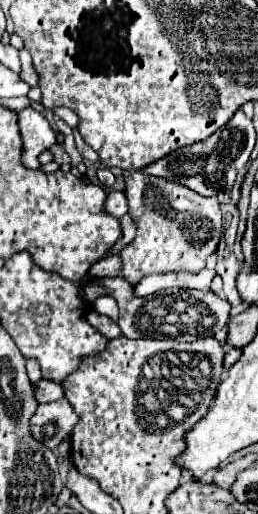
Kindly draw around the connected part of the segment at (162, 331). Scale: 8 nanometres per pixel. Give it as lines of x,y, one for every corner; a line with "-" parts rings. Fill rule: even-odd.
98,278
84,286
84,300
92,303
99,296
112,296
120,306
120,318
118,326
122,330
122,336
136,340
136,338
172,338
180,342
192,342
198,338
214,336
218,330
222,330
228,322
230,304
224,298
218,298
216,294
198,292
198,290
162,290
160,294
136,298
130,284
124,278

